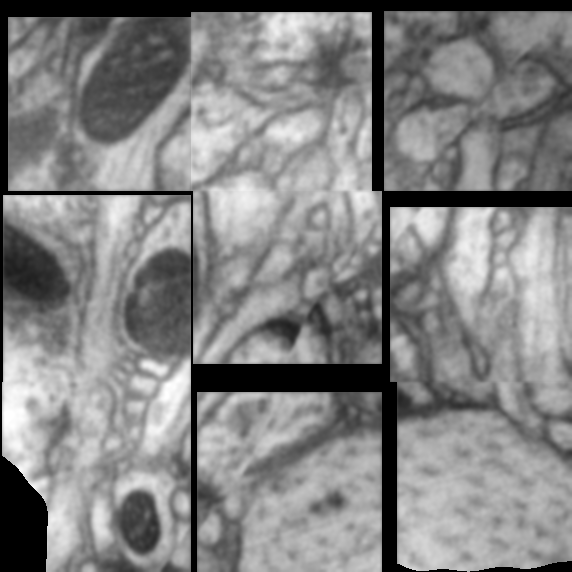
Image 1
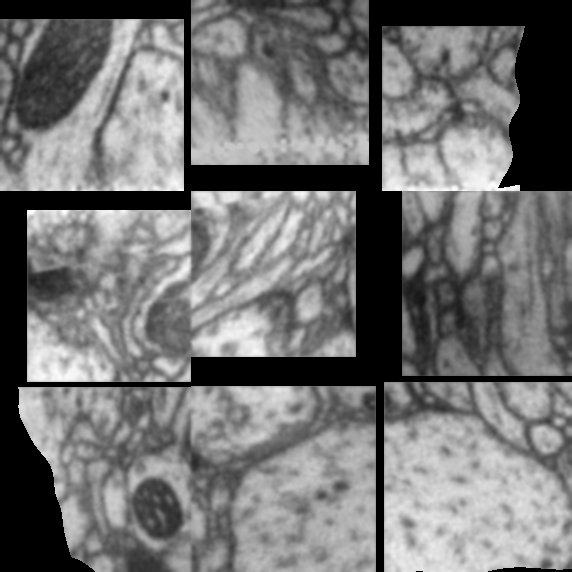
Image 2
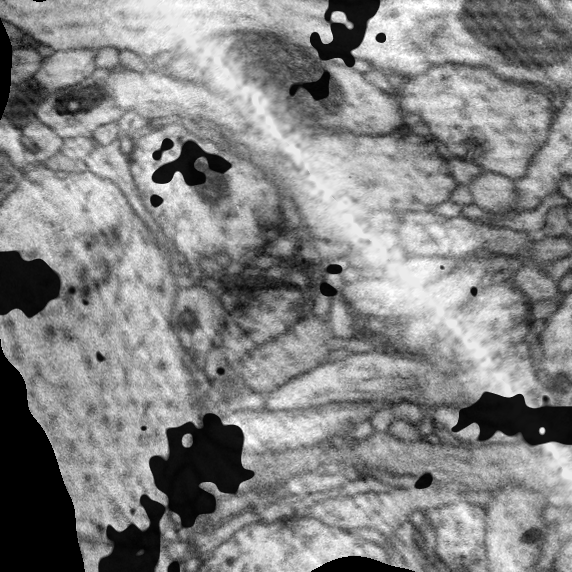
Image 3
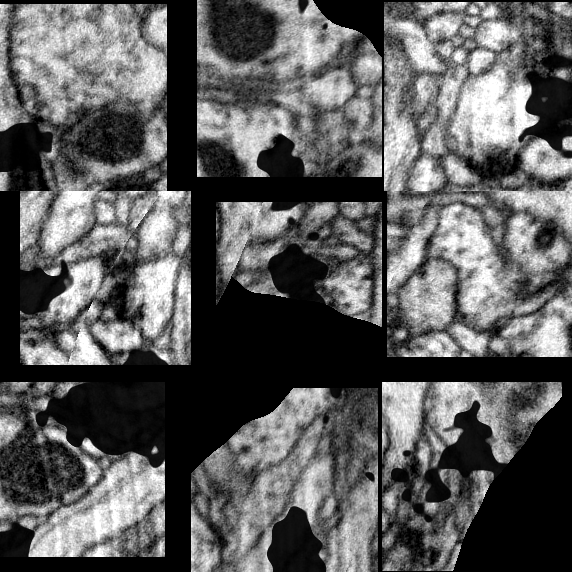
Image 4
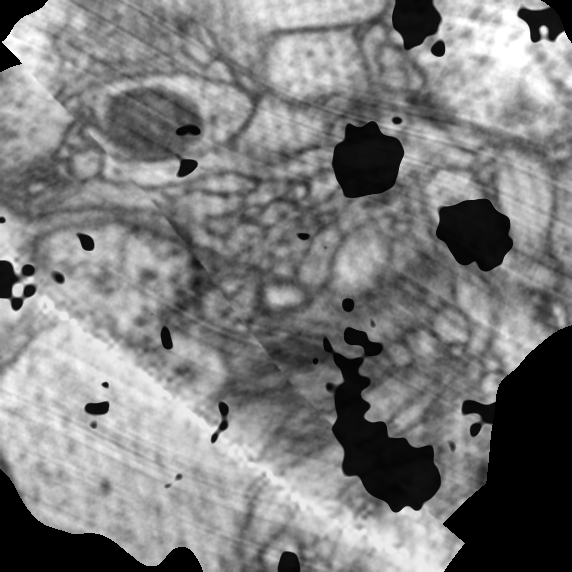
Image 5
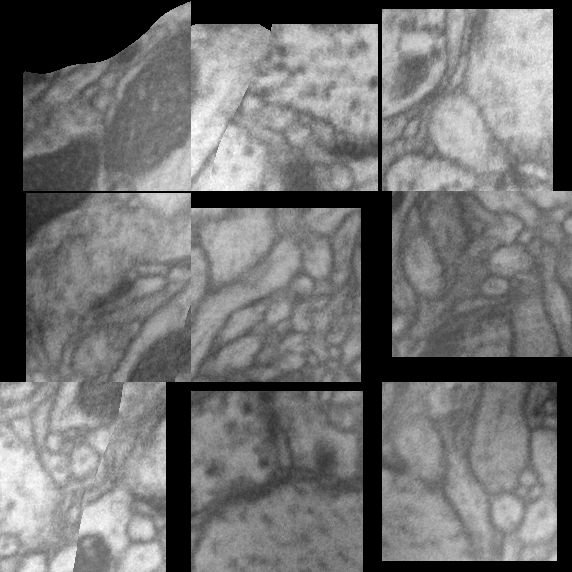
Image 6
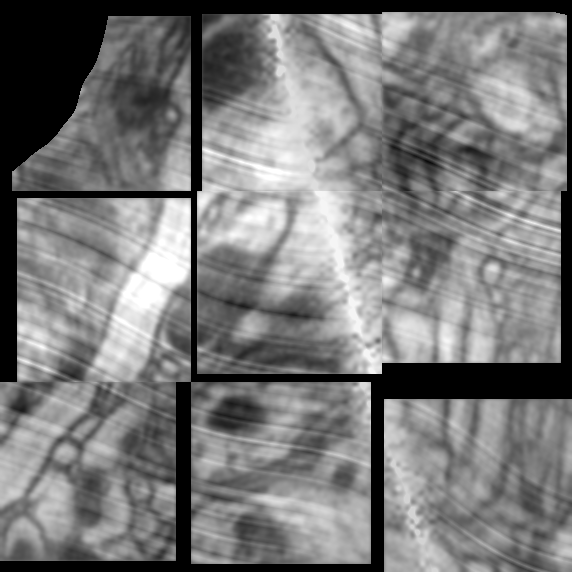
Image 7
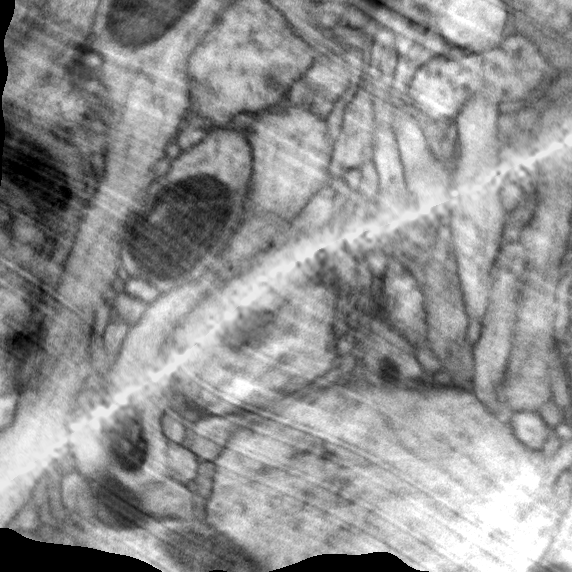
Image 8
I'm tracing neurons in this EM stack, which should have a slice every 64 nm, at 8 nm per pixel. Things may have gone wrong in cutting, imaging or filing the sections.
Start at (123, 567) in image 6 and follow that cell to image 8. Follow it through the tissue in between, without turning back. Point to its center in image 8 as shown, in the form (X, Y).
(183, 464)

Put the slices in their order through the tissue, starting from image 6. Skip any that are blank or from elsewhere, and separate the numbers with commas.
6, 5, 2, 1, 8, 3, 7, 4

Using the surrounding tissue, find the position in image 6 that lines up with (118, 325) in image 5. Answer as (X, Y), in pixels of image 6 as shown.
(254, 480)

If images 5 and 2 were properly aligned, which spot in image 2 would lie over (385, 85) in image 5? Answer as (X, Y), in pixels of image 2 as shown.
(195, 8)

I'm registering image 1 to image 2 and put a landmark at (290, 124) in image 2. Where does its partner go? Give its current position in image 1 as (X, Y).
(333, 190)

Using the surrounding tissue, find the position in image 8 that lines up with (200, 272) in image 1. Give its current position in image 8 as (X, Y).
(229, 225)

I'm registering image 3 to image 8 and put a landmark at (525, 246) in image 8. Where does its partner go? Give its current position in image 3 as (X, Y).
(369, 433)

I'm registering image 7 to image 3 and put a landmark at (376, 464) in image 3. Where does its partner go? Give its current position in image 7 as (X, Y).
(529, 316)

